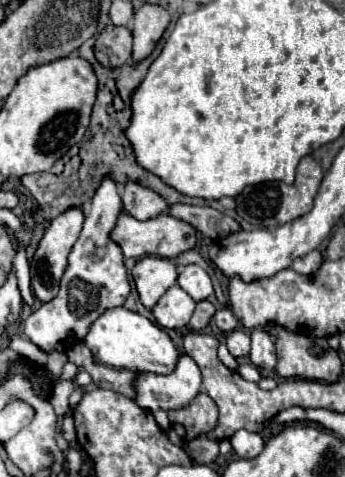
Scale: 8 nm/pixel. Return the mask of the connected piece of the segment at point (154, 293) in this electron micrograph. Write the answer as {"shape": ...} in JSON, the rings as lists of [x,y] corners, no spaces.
{"shape":[[[145,256],[137,260],[133,268],[133,280],[139,292],[139,300],[151,310],[157,300],[177,282],[177,268],[169,258]]]}

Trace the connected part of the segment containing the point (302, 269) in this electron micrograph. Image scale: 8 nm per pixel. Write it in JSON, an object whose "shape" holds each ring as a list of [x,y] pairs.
{"shape":[[[313,250],[313,252],[309,252],[307,256],[297,258],[297,260],[293,262],[293,266],[291,266],[291,268],[293,268],[295,272],[299,272],[299,274],[311,276],[311,274],[315,274],[315,272],[321,268],[321,262],[323,262],[321,252],[319,252],[319,250]]]}

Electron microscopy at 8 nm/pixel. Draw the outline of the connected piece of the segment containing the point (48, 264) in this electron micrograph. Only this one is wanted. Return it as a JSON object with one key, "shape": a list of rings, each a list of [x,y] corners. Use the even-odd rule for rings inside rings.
{"shape":[[[71,208],[71,210],[63,212],[61,216],[51,220],[51,224],[47,226],[45,236],[41,238],[39,248],[35,250],[33,260],[31,260],[31,290],[33,290],[37,300],[49,302],[57,296],[59,280],[61,280],[61,276],[65,272],[65,266],[67,266],[69,250],[73,248],[73,242],[79,238],[81,226],[83,226],[83,212],[79,208]]]}

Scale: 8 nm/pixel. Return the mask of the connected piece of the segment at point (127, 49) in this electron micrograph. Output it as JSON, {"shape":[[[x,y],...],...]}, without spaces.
{"shape":[[[107,24],[95,42],[95,56],[103,66],[123,66],[131,60],[131,32],[125,26]]]}

